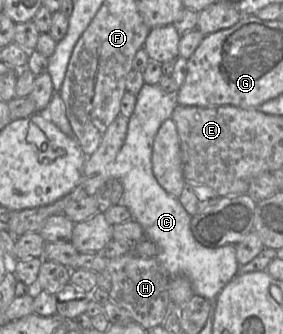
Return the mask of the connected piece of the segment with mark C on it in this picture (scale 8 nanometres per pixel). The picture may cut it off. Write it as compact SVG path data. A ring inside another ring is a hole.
M144 84L138 94L132 115L129 117L128 130L125 142L117 154L114 162L110 163L98 174L107 179L119 180L124 189L120 205L124 205L131 213L132 220L138 222L143 228L145 238L152 241L158 249L156 257L162 263L170 278L176 275L186 276L194 291L194 295L202 296L208 300L215 300L222 288L232 280L240 268L236 258L234 244L210 248L199 243L191 230L192 217L180 203L179 199L168 194L156 180L152 168L152 150L154 138L161 124L171 115L178 105L176 95L164 92L157 84Z

